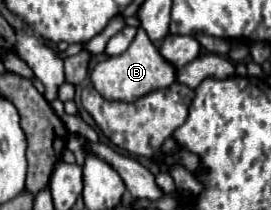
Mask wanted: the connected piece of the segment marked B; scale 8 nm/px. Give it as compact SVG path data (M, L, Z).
M138 29L138 35L132 41L132 45L128 47L128 51L124 51L122 55L116 55L116 57L106 57L104 61L100 61L92 69L90 79L102 97L116 99L116 101L132 101L132 99L138 99L138 97L154 91L154 89L172 85L176 79L176 69L172 63L166 63L166 59L162 59L160 51L148 39L146 31Z

